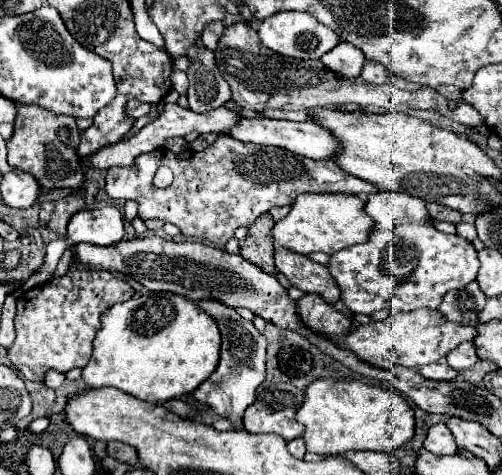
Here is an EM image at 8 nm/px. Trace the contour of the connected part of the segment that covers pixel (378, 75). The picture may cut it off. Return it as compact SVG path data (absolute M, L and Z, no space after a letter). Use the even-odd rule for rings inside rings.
M365 61L361 77L363 77L363 81L367 81L371 85L383 85L391 79L391 73L387 73L387 69L383 69L383 65L379 65L375 61Z

